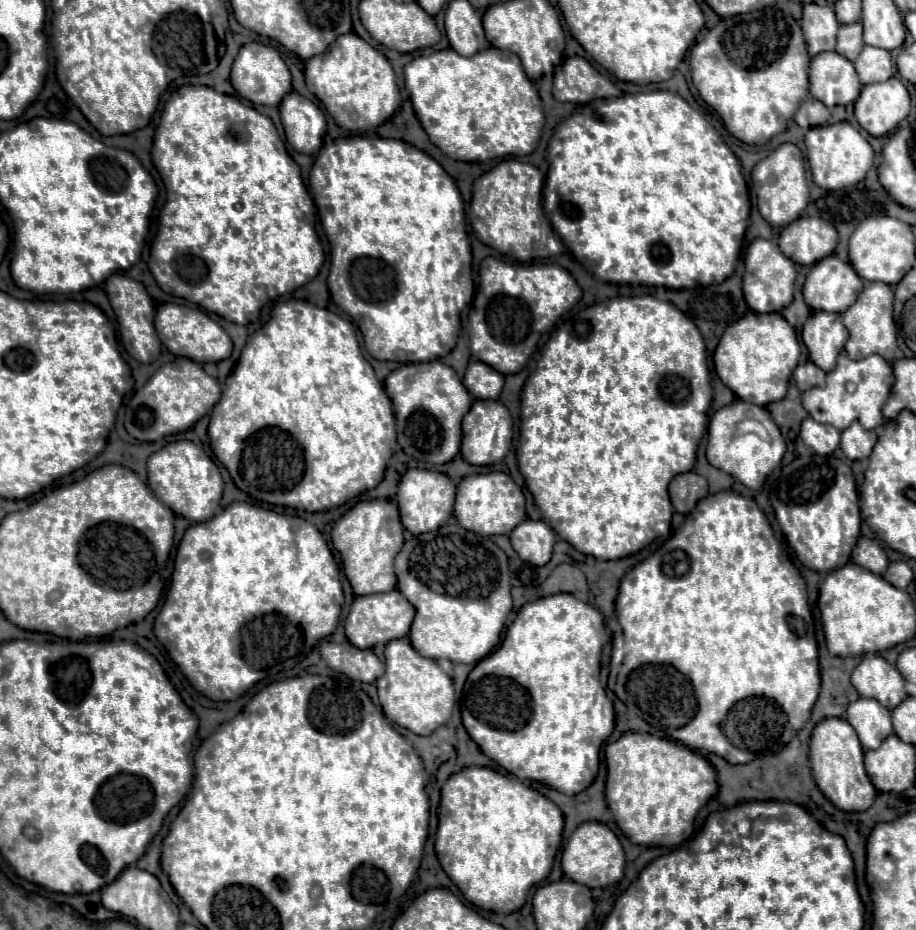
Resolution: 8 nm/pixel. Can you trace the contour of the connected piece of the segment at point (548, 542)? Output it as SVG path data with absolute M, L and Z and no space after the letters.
M525 519L513 529L511 545L523 561L531 565L545 565L551 559L555 531L545 521Z

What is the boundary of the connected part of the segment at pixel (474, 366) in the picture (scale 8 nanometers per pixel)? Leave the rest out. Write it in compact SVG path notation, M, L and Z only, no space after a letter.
M471 361L463 385L475 399L497 399L503 389L503 375L481 361Z

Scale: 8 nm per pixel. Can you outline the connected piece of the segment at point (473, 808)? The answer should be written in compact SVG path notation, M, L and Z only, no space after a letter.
M465 767L441 787L437 859L475 907L499 913L519 911L529 889L549 875L561 835L559 807L517 777L487 767Z

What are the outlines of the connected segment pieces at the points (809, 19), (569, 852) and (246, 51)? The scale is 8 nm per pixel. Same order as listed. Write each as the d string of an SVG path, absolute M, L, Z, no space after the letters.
M803 5L801 29L803 29L807 51L811 57L815 57L821 51L835 49L835 35L839 29L839 21L835 17L833 7Z
M587 821L587 823L581 823L575 829L575 833L569 837L561 855L561 867L563 867L563 875L575 883L587 885L589 889L607 887L617 883L623 877L625 853L617 835L607 825L599 821Z
M247 43L241 47L239 55L235 57L231 69L231 83L235 91L247 101L251 101L253 105L275 107L291 91L291 73L273 47L267 47L263 43Z

